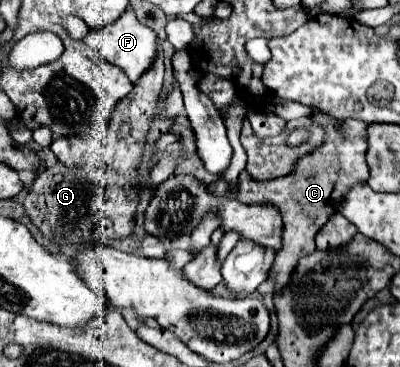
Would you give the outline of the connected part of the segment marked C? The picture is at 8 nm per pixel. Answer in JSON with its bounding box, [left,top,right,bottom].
[238,109,370,291]

